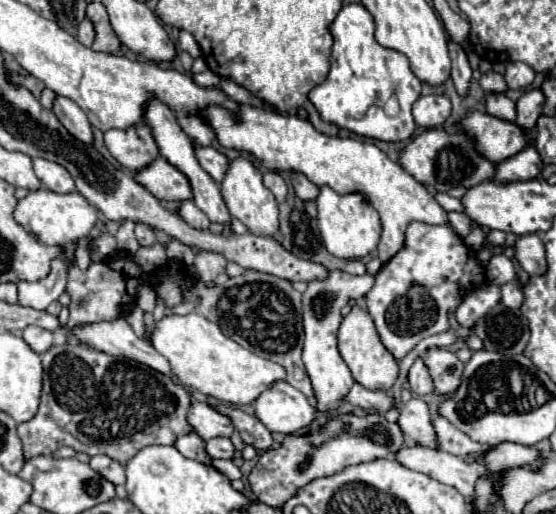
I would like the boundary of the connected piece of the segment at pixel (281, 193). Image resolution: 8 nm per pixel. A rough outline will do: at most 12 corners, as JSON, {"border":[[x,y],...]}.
{"border":[[279,172],[263,176],[265,186],[273,192],[277,202],[287,196],[287,184]]}

